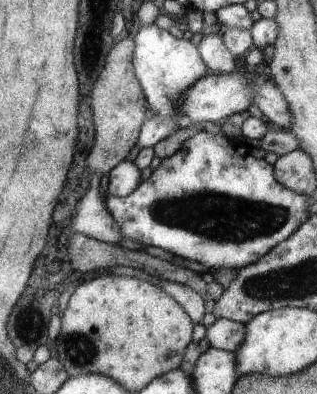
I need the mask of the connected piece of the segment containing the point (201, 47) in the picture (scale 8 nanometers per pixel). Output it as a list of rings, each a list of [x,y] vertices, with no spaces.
[[[221,33],[204,35],[197,48],[210,71],[225,74],[238,69],[236,57],[226,47]]]

